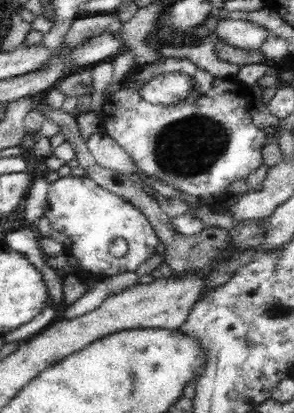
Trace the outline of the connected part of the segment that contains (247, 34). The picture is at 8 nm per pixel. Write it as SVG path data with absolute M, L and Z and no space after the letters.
M221 19L215 30L219 40L235 48L248 51L261 48L261 44L272 35L265 27L246 20Z

